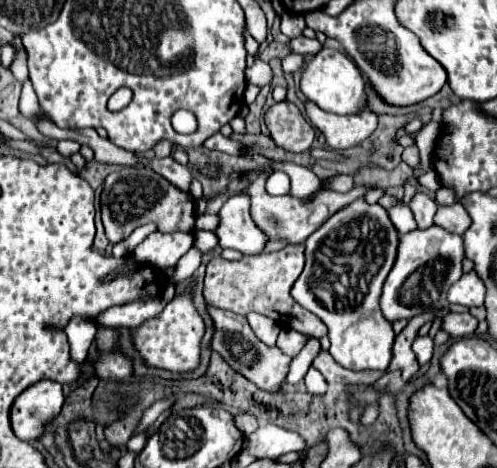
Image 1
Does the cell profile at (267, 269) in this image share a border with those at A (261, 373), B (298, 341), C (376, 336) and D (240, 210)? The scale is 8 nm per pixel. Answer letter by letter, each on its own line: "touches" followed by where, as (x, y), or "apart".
A: touches (234, 312)
B: touches (295, 330)
C: touches (298, 302)
D: touches (253, 254)

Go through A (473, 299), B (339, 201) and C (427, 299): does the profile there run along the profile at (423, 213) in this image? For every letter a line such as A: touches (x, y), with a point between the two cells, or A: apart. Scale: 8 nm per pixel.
A: apart
B: apart
C: touches (425, 228)

